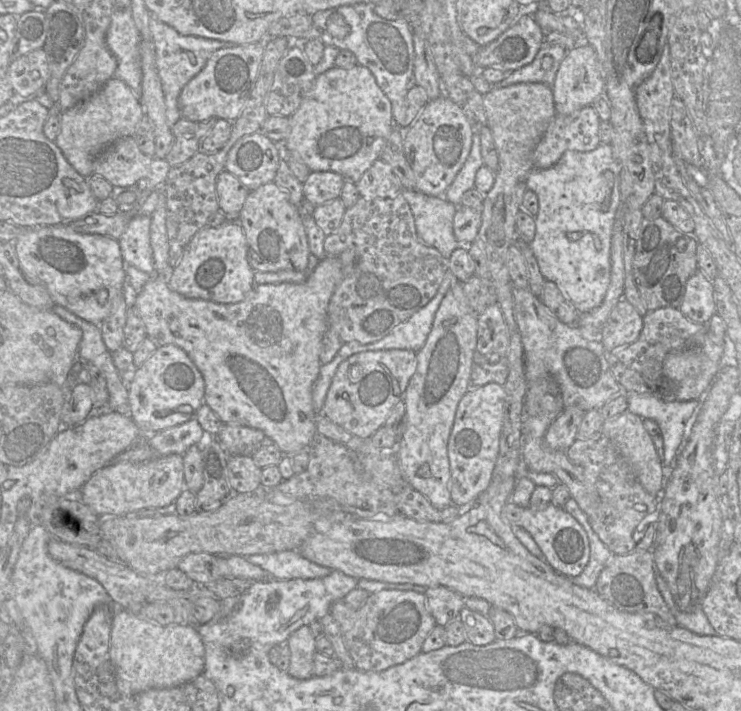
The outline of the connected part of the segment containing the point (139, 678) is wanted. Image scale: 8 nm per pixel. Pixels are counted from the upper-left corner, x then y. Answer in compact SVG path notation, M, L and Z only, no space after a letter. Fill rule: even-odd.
M117 610L112 621L110 658L115 671L117 688L126 695L133 695L151 688L172 688L198 677L205 668L205 646L197 625L160 625L136 612Z

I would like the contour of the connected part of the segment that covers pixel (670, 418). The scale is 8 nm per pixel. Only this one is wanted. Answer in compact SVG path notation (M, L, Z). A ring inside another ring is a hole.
M625 393L631 413L657 422L664 442L663 466L674 467L677 449L680 445L685 445L689 419L699 406L700 400L664 400L658 394Z

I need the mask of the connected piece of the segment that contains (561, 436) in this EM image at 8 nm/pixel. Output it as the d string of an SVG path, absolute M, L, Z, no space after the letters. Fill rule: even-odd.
M577 406L564 407L545 433L546 446L553 450L566 451L576 440L584 413Z

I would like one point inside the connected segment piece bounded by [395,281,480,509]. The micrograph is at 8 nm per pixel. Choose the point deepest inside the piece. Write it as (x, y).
(443, 365)

